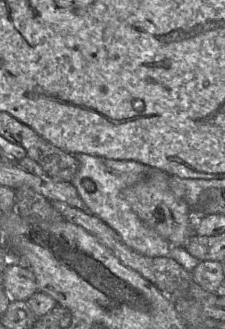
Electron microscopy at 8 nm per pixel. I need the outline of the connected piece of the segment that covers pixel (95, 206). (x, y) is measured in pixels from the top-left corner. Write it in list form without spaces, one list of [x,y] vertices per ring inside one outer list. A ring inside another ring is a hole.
[[[89,154],[72,155],[77,158],[79,167],[71,183],[77,189],[88,212],[104,221],[120,236],[127,246],[138,253],[148,257],[171,257],[189,273],[194,270],[200,261],[191,256],[183,247],[173,247],[166,239],[147,226],[123,197],[123,191],[126,188],[150,178],[157,172],[163,171],[134,160],[116,160]],[[84,179],[90,179],[94,182],[95,190],[93,192],[88,192],[85,189],[83,185]]]

